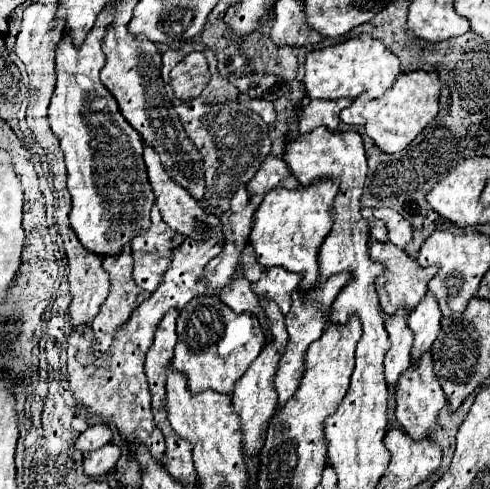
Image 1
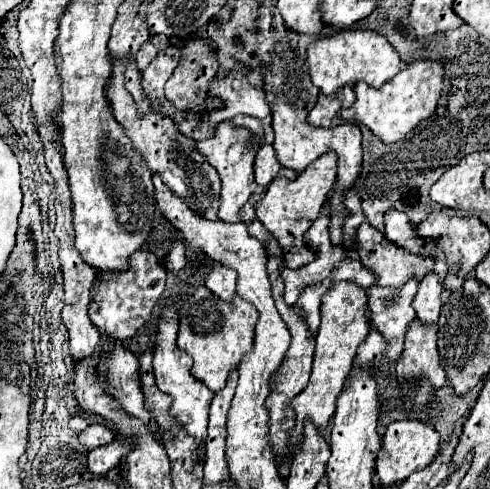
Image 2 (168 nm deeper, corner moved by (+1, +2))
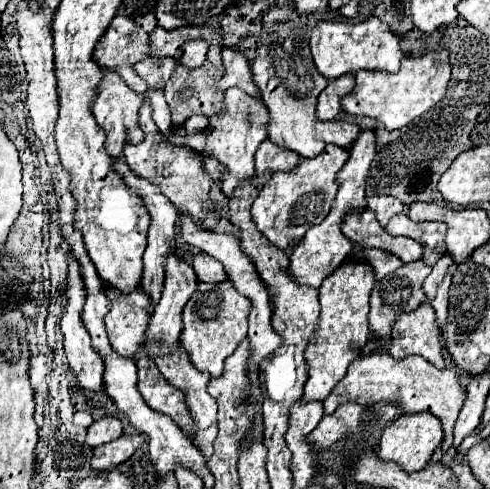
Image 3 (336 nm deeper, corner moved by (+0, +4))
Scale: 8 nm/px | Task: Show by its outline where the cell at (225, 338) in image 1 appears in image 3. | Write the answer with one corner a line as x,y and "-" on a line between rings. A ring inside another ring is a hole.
229,280
219,284
199,282
195,294
183,308
183,330
179,344
191,356
191,362
217,378
223,372
225,358
235,352
239,342
247,336
247,316
251,310
251,300
241,296

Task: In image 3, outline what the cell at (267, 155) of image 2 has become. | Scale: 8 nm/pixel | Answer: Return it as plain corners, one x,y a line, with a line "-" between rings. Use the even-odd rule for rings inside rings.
269,138
261,142
255,154
255,170
257,174
263,174
265,170
277,172
277,170
291,170
299,164
301,156
297,156
293,150
283,150
281,146
275,146

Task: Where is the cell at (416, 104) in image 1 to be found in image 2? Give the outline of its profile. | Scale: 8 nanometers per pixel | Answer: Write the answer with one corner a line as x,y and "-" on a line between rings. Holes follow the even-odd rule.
422,60
422,62
408,64
380,90
370,88
366,82
358,82
354,86
356,102
352,104
354,120
364,124
366,128
370,128
372,134
378,136
382,142
394,144
394,142
402,140
408,132
412,132
422,120
426,120
434,114
440,92
442,92
442,80
444,80
442,64

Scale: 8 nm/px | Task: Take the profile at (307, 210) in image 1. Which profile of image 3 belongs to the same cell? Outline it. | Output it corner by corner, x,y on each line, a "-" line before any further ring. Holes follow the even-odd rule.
329,144
319,156
301,160
295,170
289,172
273,172
273,176
263,184
263,190
259,192
251,214
257,224
257,228
281,250
299,244
299,238
303,234
323,222
327,210
331,210
331,202
335,200
337,188
335,186
335,174
343,168
343,162
347,162
347,148
339,148
335,144

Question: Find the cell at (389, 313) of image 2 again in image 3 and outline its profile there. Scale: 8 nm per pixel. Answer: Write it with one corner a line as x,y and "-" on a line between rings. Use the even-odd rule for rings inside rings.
421,260
417,262
411,262
411,264
405,264
401,266
397,272
385,276
383,280
379,280
371,292
371,312
369,312
369,324
371,324
371,330
373,330
373,336
379,338
383,344
389,340
389,334
391,334
391,328
397,320
397,312
411,312
415,310
423,300
425,300
425,294
423,294
423,280
427,278
427,274
431,272
431,266
423,264

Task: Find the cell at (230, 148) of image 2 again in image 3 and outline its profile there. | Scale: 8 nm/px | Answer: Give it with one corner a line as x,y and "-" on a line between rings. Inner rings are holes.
227,90
225,92
225,112
211,118
209,126
195,136
177,136
173,132
169,132
165,138
171,144
177,146
189,146
197,152
205,152
213,158
217,158
221,164
227,166
227,172
223,174
223,194
231,196
233,190
237,188
239,182
243,180
251,180
255,176
255,150
257,146
267,138
267,106
259,100
259,98
251,98
249,94
243,94
243,90

